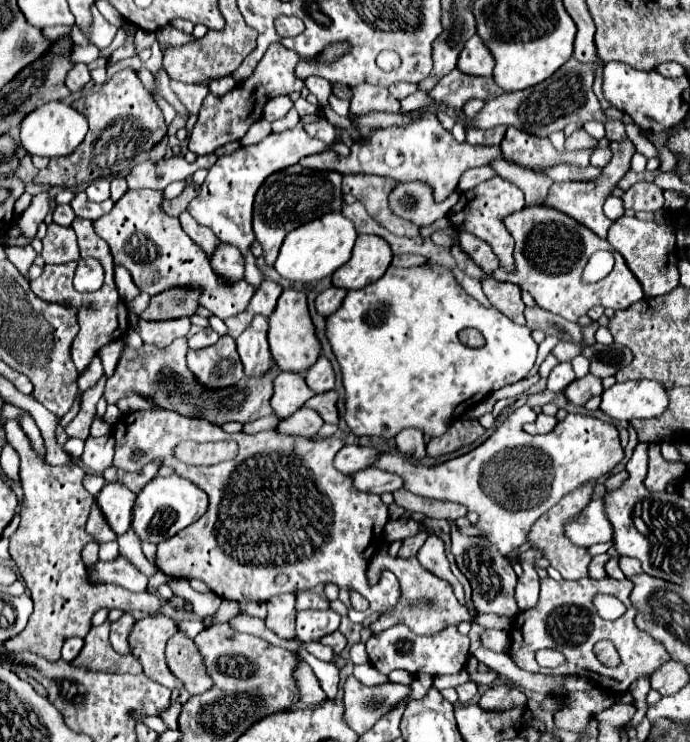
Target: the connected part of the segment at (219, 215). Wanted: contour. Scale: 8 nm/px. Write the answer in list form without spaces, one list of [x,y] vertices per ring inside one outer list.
[[[295,125],[293,129],[287,129],[283,133],[271,133],[263,141],[239,147],[231,155],[223,155],[217,159],[217,163],[211,167],[205,183],[201,185],[199,195],[193,199],[193,203],[187,205],[187,211],[195,217],[197,223],[209,227],[223,243],[235,245],[243,257],[245,257],[245,281],[253,285],[255,289],[263,281],[263,273],[257,267],[257,259],[251,253],[251,243],[255,241],[255,233],[251,229],[251,211],[253,211],[253,197],[259,189],[259,185],[275,171],[299,163],[303,157],[321,153],[329,149],[331,145],[323,145],[319,139],[313,139],[307,135],[303,125]]]

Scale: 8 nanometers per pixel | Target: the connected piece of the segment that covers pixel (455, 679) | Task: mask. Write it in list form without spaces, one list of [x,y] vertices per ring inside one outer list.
[[[463,669],[456,675],[444,675],[434,677],[433,685],[439,689],[443,690],[446,688],[455,688],[458,685],[469,682],[469,673],[466,669]]]

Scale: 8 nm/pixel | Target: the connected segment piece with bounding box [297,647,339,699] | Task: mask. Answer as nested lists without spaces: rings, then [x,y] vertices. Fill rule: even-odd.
[[[299,647],[297,653],[299,653],[299,657],[301,657],[307,665],[311,665],[313,673],[315,673],[317,679],[321,681],[321,689],[327,693],[329,699],[333,699],[333,697],[337,695],[337,685],[339,685],[339,671],[337,671],[337,667],[331,665],[331,663],[321,661],[321,659],[317,659],[317,657],[313,657],[313,655],[307,653],[303,647]]]

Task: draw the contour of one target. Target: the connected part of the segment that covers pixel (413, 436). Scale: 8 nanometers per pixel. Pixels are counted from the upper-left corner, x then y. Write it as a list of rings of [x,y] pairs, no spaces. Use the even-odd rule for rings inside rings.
[[[403,429],[395,435],[397,441],[397,449],[413,455],[417,459],[425,457],[425,441],[423,441],[423,431],[421,429]]]

